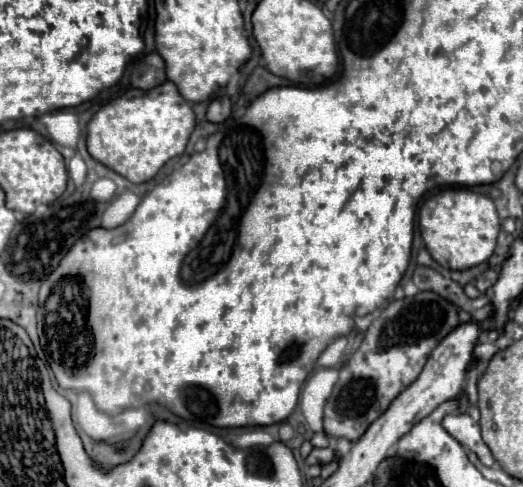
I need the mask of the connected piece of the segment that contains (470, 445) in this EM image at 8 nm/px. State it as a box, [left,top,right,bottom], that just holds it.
[444,414,494,466]

